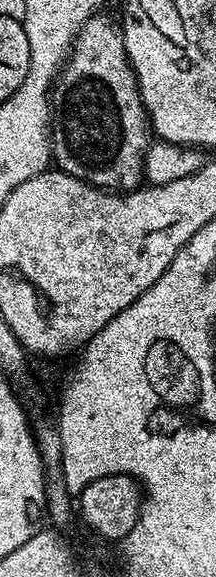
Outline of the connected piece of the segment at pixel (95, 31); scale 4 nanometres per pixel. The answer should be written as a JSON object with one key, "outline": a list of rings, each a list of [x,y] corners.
{"outline":[[[103,17],[90,18],[81,28],[55,85],[51,87],[51,156],[58,169],[77,180],[112,192],[126,192],[140,189],[144,181],[143,158],[153,141],[153,131],[125,52],[122,29]]]}

